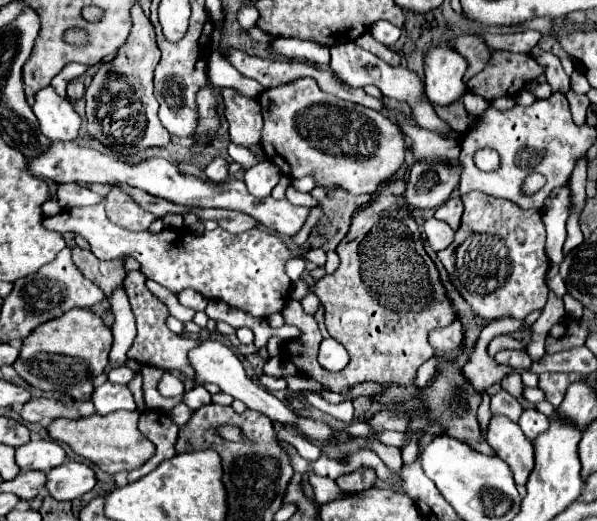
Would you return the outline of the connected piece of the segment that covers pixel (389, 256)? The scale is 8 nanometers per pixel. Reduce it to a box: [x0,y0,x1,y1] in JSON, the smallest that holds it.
[282,181,456,403]

